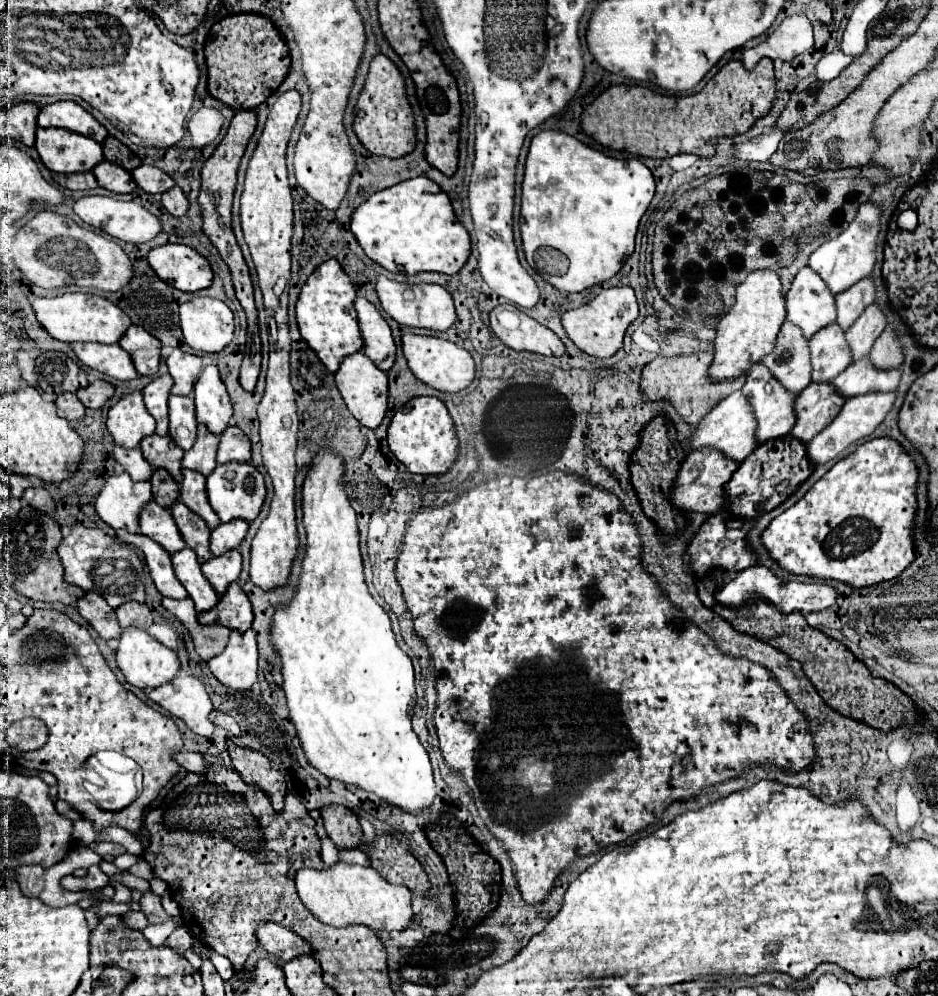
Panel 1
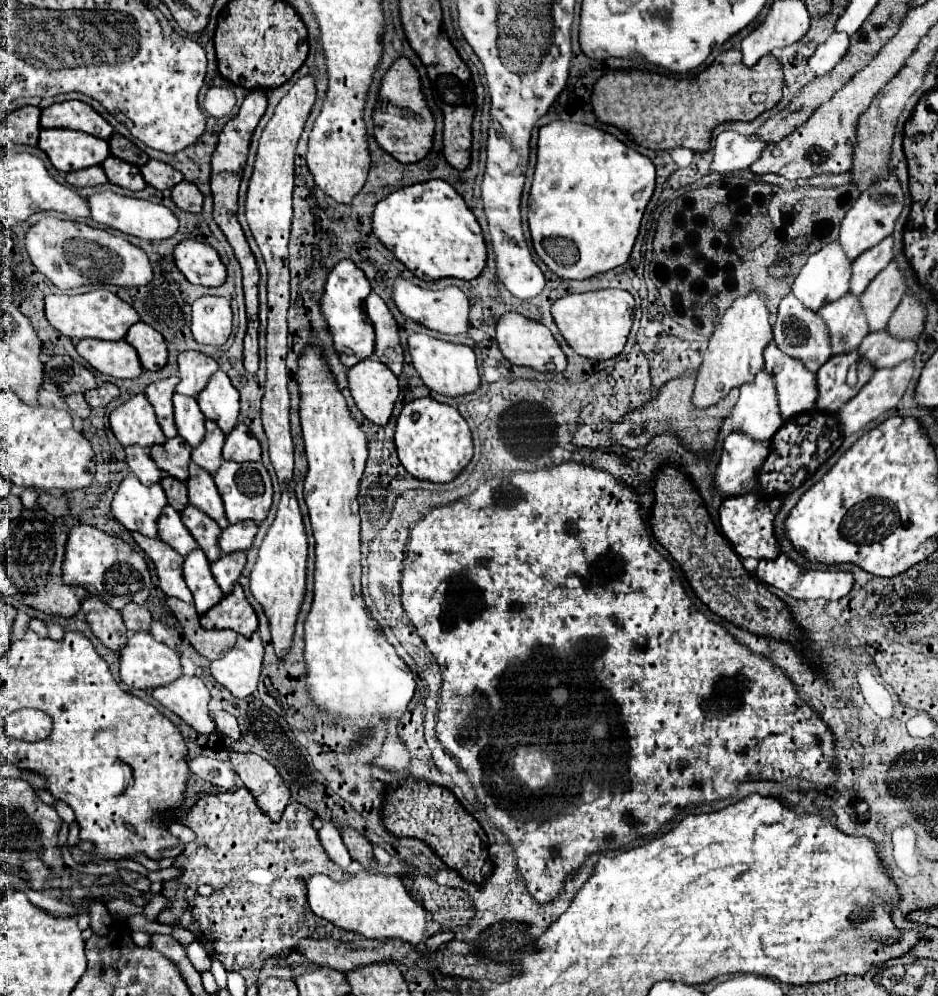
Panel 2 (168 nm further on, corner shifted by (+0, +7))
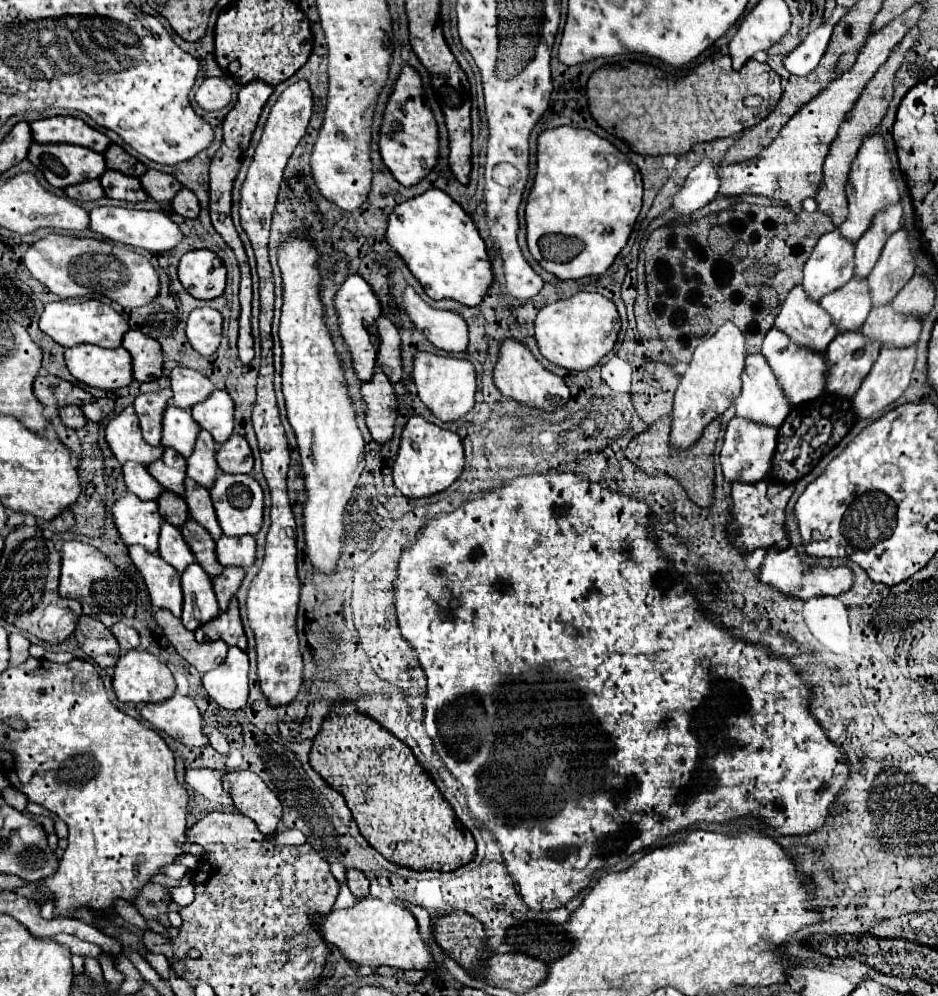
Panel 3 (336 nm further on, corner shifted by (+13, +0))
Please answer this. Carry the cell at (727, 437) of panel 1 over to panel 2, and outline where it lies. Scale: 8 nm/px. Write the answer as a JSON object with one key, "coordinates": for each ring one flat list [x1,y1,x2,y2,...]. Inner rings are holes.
{"coordinates":[[759,371,753,383,741,387,741,397,731,409,731,421,735,431,741,431,757,441,771,439,771,435,783,425,775,379,771,379,767,371]]}

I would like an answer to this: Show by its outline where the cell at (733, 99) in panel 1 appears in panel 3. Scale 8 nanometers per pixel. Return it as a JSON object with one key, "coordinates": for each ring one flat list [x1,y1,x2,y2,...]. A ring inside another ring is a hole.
{"coordinates":[[720,52,678,80,670,80,654,66,632,62,622,68,604,66,586,84,592,118,608,134,628,142,632,152,648,156,682,156,698,142,734,136,744,128,756,126,774,110,780,94,780,76,768,64,750,60,736,72,730,66,730,56],[750,94,762,96,764,102,758,108,744,106,742,100]]}

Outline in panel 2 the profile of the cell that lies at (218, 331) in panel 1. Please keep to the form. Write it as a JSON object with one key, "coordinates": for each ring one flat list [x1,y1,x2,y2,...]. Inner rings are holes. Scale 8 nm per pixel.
{"coordinates":[[199,297,193,303,191,331,197,343,223,345,231,335,231,303,225,297]]}

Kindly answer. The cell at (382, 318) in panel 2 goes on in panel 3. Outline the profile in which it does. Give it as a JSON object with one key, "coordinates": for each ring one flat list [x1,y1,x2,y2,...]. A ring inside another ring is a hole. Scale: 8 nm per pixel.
{"coordinates":[[380,316,376,318,378,326,378,338,380,338,380,348,376,356,376,368,380,368,392,384,396,384,402,378,402,362,400,362,400,338,396,326]]}

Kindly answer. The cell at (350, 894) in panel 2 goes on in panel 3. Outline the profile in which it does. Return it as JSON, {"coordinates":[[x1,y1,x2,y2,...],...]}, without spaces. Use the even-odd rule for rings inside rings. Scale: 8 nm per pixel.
{"coordinates":[[366,896,356,900,352,908,332,910,328,914,310,914,308,918,318,928,322,938,328,944,334,944,338,950,342,950,344,958,358,968,362,966,370,966,372,970,380,966,390,966,396,970,434,968,432,954,428,952,418,934,416,918,402,904]]}

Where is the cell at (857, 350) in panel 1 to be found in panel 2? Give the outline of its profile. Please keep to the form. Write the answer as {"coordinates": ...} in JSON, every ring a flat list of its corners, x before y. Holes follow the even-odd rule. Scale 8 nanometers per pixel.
{"coordinates":[[891,261,865,289,861,295,863,311,869,321,871,331,879,331,887,327,889,317,897,309,901,297,907,291,905,275,895,261]]}

